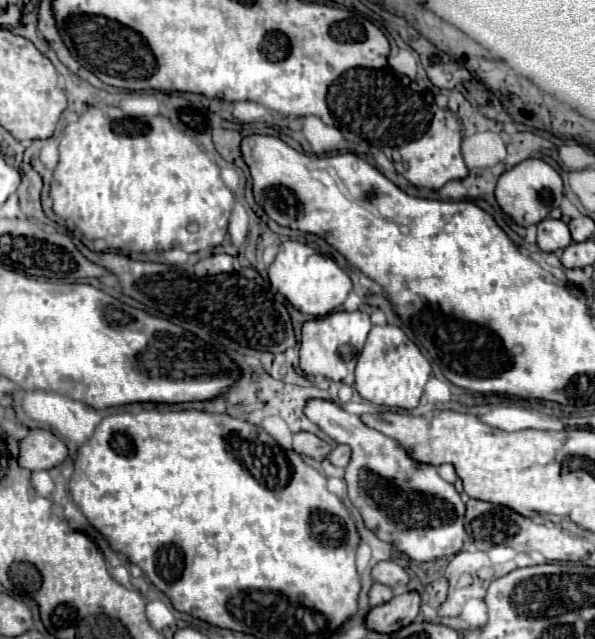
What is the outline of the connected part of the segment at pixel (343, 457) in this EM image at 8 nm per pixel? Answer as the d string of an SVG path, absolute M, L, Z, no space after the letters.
M336 445L334 451L330 453L328 461L336 467L346 467L348 461L350 461L350 455L352 455L352 449L348 445Z

